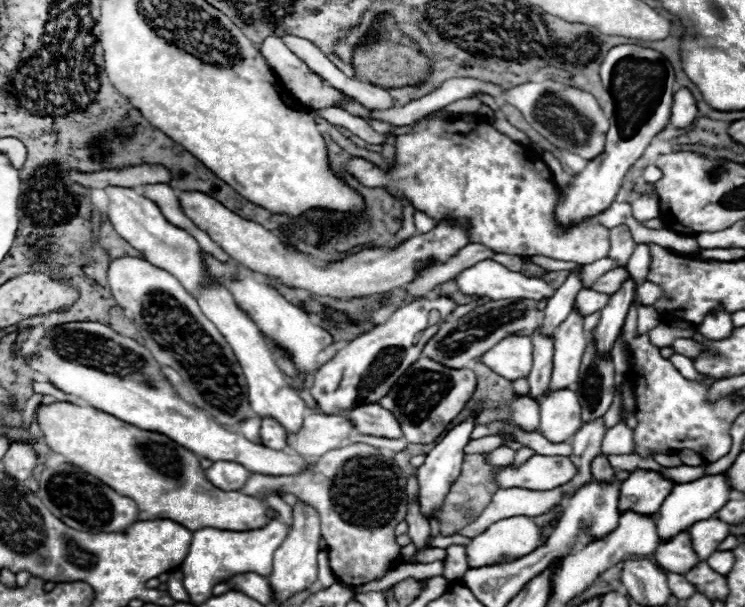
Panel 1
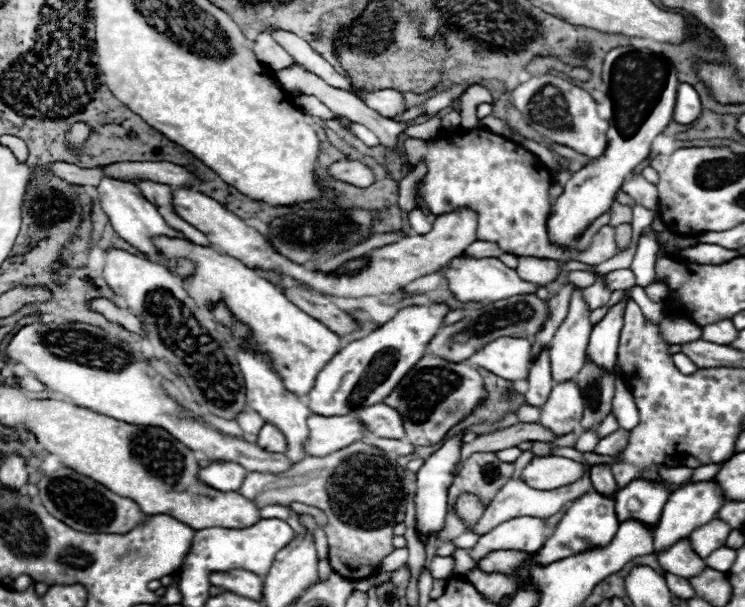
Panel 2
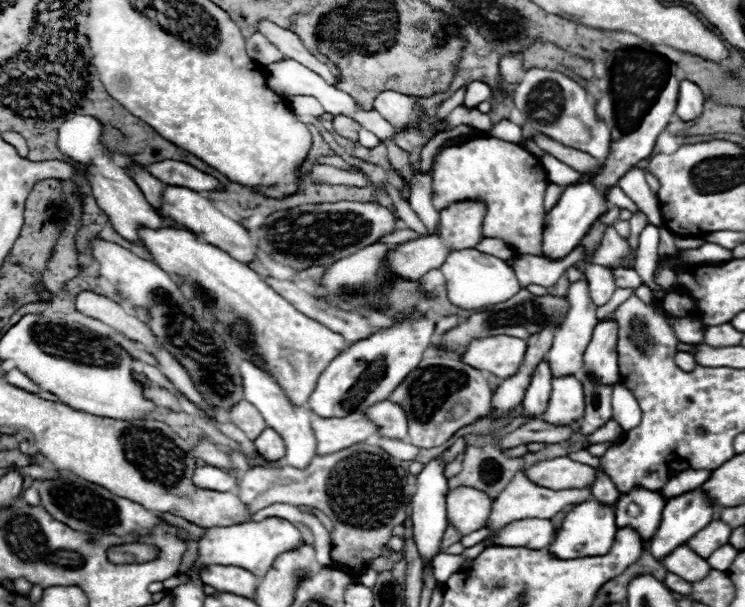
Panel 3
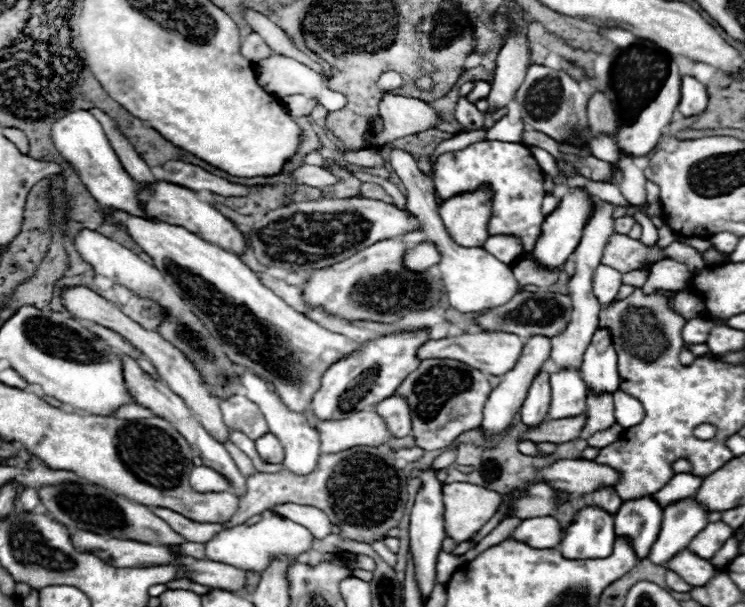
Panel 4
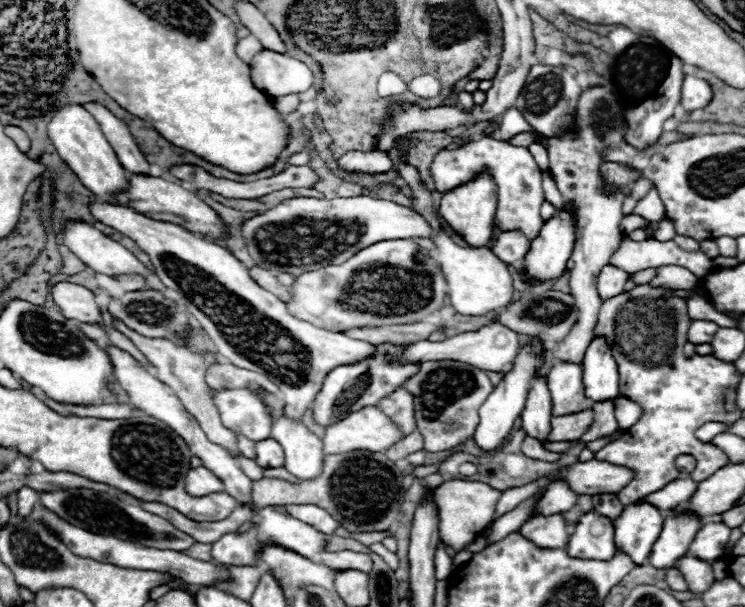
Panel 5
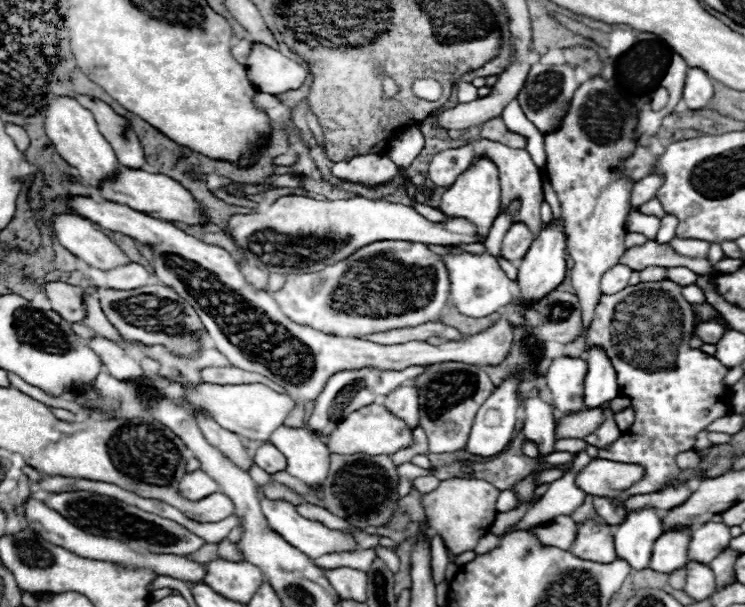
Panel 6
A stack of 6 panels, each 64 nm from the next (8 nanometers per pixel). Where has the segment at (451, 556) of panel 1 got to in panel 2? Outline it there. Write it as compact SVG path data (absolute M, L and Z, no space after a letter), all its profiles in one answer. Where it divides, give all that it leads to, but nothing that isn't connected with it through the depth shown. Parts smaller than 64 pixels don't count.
M458 548L458 550L452 554L452 558L456 560L454 574L466 574L466 572L470 572L470 570L476 566L476 562L470 558L468 550L462 550L462 548Z

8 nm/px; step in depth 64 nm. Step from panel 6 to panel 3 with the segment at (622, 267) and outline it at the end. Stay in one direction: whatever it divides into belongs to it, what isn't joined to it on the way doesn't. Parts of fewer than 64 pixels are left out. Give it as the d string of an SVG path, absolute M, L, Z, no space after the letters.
M576 264L578 270L582 270L586 276L588 276L588 284L590 284L590 296L592 300L602 306L606 304L614 290L616 290L616 282L614 282L614 272L606 266L600 266L600 264L592 264L592 266L582 266L582 264Z

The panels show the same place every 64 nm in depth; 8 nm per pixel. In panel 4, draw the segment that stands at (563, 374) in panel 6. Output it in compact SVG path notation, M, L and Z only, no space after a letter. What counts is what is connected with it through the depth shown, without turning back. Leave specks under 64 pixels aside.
M568 368L550 374L550 418L578 416L586 412L586 384L580 378L580 370Z

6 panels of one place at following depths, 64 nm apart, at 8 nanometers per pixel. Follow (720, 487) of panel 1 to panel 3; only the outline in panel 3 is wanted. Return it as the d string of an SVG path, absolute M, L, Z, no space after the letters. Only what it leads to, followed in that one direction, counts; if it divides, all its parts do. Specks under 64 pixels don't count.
M702 488L668 500L662 512L660 528L650 542L650 554L656 560L666 558L672 550L686 544L696 532L710 524L712 514L714 506L702 494Z

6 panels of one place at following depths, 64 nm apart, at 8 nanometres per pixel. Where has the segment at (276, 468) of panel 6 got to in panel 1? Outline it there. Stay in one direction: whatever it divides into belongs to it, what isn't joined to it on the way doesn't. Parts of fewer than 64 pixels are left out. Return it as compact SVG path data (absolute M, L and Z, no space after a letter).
M262 418L260 438L262 438L262 444L266 448L272 448L272 450L284 450L286 448L286 432L272 418Z

